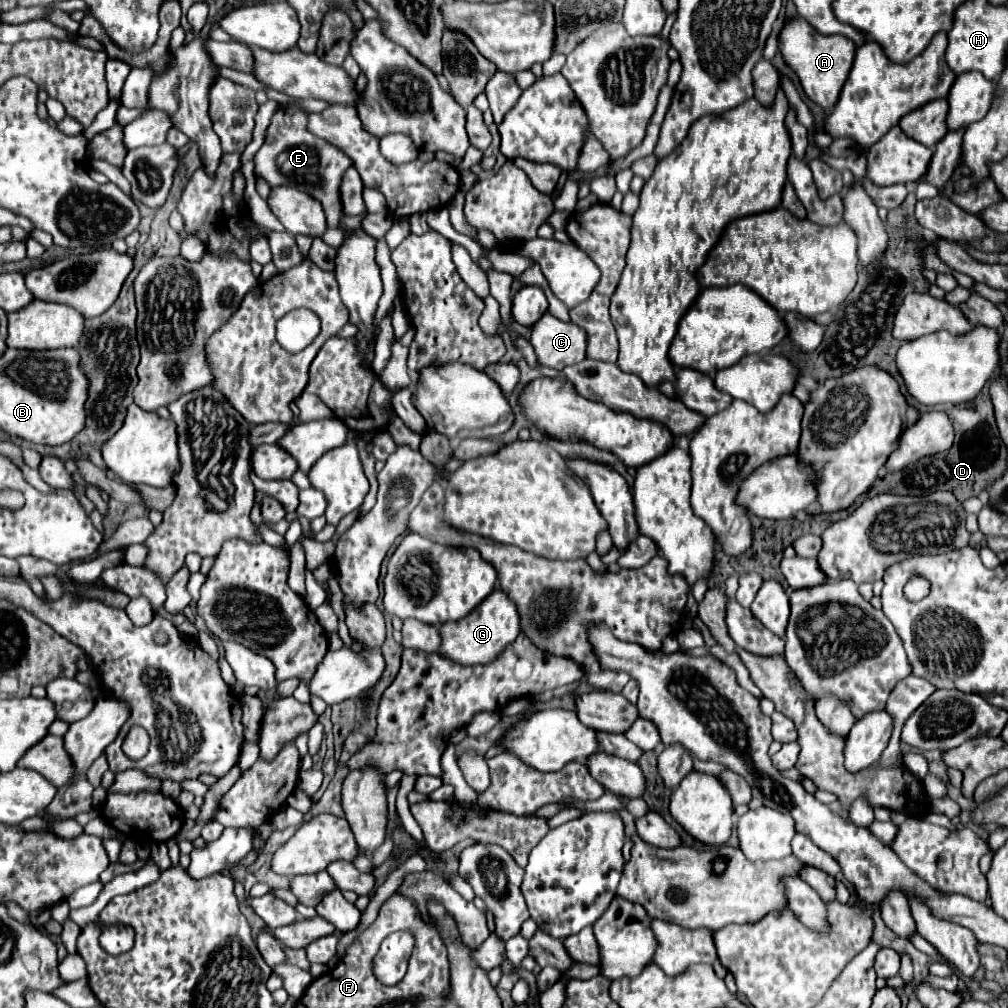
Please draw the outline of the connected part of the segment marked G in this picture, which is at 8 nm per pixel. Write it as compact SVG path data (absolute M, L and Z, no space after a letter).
M496 588L494 594L490 594L490 598L482 602L482 606L476 606L476 610L468 618L440 624L438 630L442 638L438 654L442 654L442 658L450 658L460 666L476 666L494 662L494 658L498 658L498 654L502 654L502 650L510 642L514 642L514 638L520 634L520 618L516 604L508 600L508 596L500 588Z

